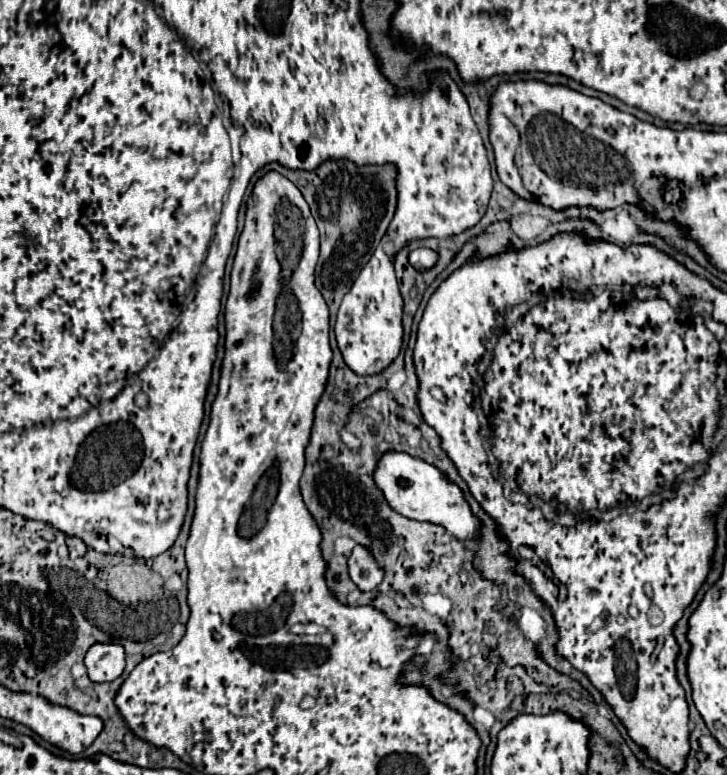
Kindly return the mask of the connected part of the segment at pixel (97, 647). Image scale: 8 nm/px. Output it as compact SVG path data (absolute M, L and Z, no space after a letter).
M95 643L85 655L85 669L93 683L111 683L125 671L125 649L117 643Z

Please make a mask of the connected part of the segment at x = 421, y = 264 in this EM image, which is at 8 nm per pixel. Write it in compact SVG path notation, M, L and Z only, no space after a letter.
M417 247L409 253L409 265L413 265L413 269L417 269L417 271L425 271L425 269L429 271L437 265L437 261L439 261L437 251L433 251L429 247Z

